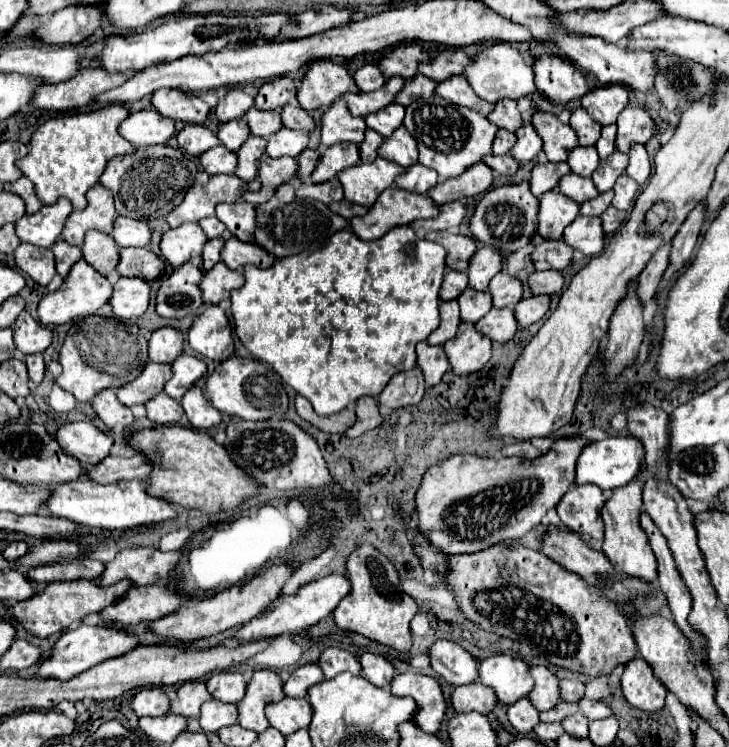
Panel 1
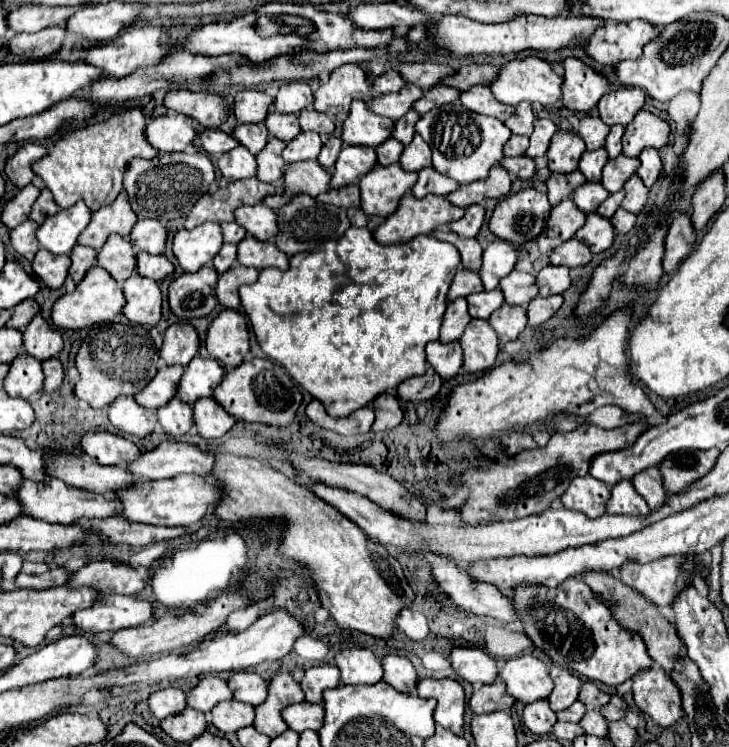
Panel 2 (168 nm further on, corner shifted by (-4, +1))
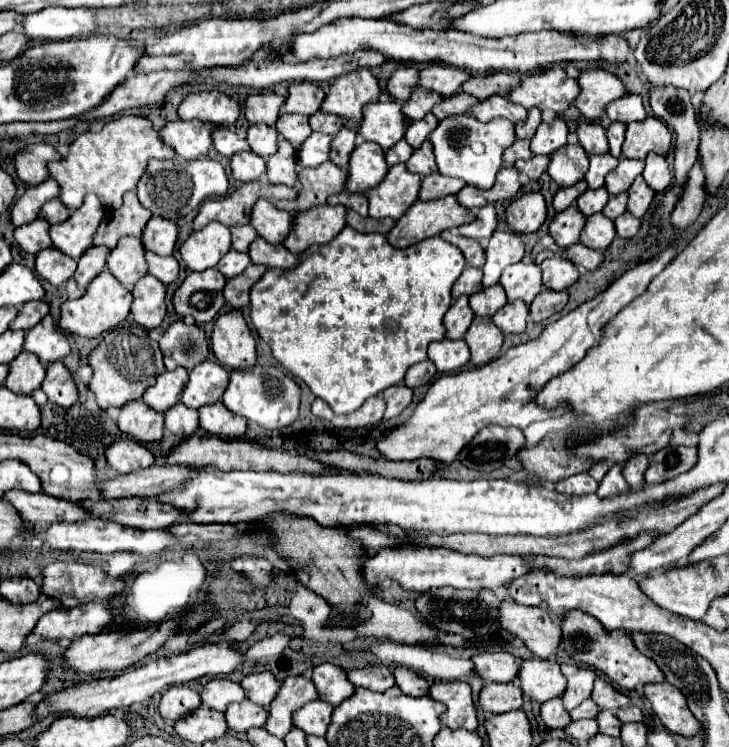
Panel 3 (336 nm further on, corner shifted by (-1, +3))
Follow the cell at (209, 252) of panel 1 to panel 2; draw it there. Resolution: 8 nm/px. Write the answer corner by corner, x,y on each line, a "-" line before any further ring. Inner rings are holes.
224,244
220,248
220,254
216,254
216,258
214,258
212,264
214,264
214,268
216,268
218,274
222,274
228,268
232,268
236,264
236,244

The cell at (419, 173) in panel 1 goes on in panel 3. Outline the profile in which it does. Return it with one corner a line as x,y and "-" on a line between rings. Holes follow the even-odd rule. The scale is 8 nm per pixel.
431,174
423,178
423,186
419,192
419,200
437,200
449,194
457,194
465,186
465,180
449,178
441,174

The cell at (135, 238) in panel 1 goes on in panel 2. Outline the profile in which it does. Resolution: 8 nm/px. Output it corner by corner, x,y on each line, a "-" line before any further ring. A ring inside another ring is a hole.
138,220
136,226
132,228
130,240
132,240
132,248
144,250
144,252
152,252
152,254
162,254
164,246
166,246
166,232
164,226
158,220

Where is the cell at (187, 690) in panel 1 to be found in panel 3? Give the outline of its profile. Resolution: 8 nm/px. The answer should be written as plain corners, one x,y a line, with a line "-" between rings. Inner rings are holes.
217,678
207,682
207,686
201,692
201,698
203,698
203,704
207,704
209,708
225,712
229,704
245,700
245,690
237,682
231,682
227,678

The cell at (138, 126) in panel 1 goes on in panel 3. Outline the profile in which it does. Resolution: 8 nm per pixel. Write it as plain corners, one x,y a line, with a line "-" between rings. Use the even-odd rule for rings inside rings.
199,120
167,122
161,130
163,142
175,148
177,156
185,160
197,160
201,156
207,156
213,148
211,134
213,134
213,126

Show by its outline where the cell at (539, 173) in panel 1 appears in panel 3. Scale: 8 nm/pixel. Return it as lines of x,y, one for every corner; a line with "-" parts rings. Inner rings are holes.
585,180
577,182
577,184
569,186
569,188
561,188
561,190
555,194
555,198
553,198
553,208
555,208
557,212
563,212
563,210
569,208
571,204
575,204
575,200
577,200
585,190
587,190

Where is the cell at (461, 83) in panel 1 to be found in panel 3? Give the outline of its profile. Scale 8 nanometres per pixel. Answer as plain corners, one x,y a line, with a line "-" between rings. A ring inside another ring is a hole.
491,96
483,102
477,102
473,106
473,116
481,122
487,122
487,120
495,120
495,118
507,118
511,120
513,124
517,122
523,122
527,120
527,110
513,104
511,100
507,100
507,96

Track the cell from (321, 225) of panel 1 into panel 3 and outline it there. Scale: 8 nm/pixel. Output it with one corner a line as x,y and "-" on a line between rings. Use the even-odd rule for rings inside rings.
315,206
301,212
283,242
293,254
305,252
311,244
327,244
345,228
345,206

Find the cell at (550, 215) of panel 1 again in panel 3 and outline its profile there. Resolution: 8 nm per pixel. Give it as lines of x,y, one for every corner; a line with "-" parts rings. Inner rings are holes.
573,204
571,208
559,212
553,222
549,224
549,234
553,236
555,244
561,248
569,248
579,242
581,230
585,228
585,216
581,216
579,208

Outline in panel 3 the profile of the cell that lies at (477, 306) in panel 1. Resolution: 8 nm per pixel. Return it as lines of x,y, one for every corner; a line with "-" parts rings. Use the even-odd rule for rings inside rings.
495,284
491,288
485,288
473,296
469,296
469,304
475,312
475,316
493,316
499,308
507,304
507,296
503,286

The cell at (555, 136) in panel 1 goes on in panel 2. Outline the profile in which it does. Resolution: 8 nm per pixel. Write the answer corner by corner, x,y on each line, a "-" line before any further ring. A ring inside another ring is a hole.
560,130
556,138
552,138
548,148
548,166
552,172
572,172
578,168
578,160
584,152
584,140
572,130

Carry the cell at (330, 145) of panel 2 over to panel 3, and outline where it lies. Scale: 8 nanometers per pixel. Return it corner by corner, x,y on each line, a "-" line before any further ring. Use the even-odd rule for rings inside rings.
341,128
339,134
333,138
333,144
331,144
331,160
341,166
341,168
347,168
349,164
349,156
355,148
355,136
357,132
349,130
349,128

